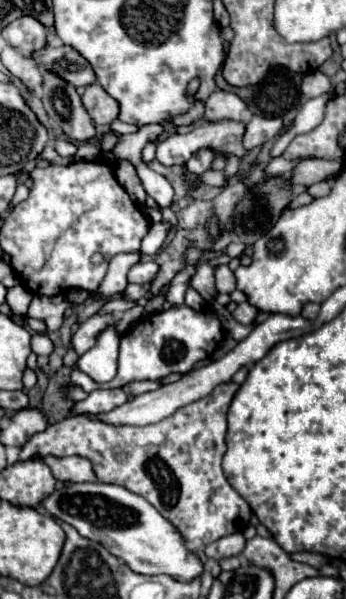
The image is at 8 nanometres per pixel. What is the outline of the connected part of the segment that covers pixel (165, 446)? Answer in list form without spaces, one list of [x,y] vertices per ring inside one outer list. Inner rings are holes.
[[[232,381],[222,383],[220,387],[216,387],[212,391],[212,395],[206,395],[204,399],[198,399],[196,403],[190,403],[188,407],[178,409],[168,419],[162,419],[154,425],[144,425],[144,427],[110,425],[110,423],[104,423],[98,419],[70,417],[70,419],[52,423],[44,431],[32,435],[26,441],[26,445],[20,449],[18,461],[44,459],[48,455],[52,455],[52,457],[70,457],[70,455],[86,457],[92,461],[98,481],[122,485],[128,491],[142,495],[168,521],[172,521],[172,523],[176,523],[176,527],[180,527],[180,533],[184,535],[186,541],[202,539],[208,545],[224,535],[242,531],[252,515],[252,509],[248,507],[248,503],[230,487],[228,479],[222,473],[222,457],[226,451],[226,443],[224,443],[226,411],[230,407],[230,401],[232,401],[236,389],[238,389],[238,385]]]

